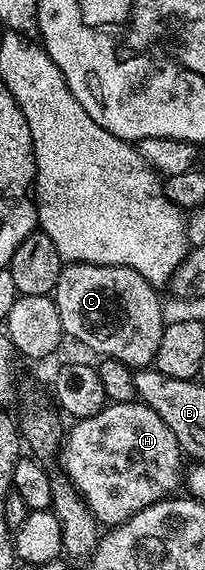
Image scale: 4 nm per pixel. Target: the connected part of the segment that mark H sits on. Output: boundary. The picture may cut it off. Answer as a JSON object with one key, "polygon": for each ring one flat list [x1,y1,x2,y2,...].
{"polygon":[[144,402,107,403,104,409,87,418,79,419,61,443,58,455,63,475,72,481,81,498,91,509,97,521,105,527,119,526,136,515,142,508,175,495,181,487,184,475,184,453,177,437,165,421]]}

